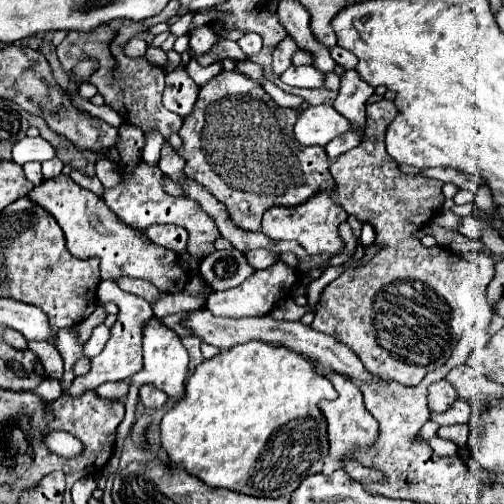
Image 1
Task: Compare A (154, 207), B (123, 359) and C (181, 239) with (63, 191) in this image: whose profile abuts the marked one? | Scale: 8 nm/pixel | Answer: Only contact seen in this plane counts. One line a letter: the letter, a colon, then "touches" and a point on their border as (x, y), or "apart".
A: touches (116, 215)
B: touches (108, 280)
C: touches (159, 244)

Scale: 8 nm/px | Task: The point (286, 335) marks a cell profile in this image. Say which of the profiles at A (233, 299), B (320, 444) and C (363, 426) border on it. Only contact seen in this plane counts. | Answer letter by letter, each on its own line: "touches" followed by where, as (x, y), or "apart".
A: touches (232, 317)
B: touches (278, 344)
C: touches (341, 376)

